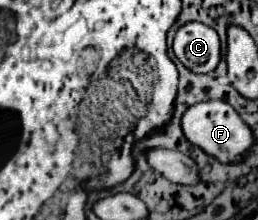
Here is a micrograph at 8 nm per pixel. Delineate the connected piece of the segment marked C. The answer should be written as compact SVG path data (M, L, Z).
M189 22L179 28L173 42L175 56L195 74L209 74L221 60L221 40L211 26Z

